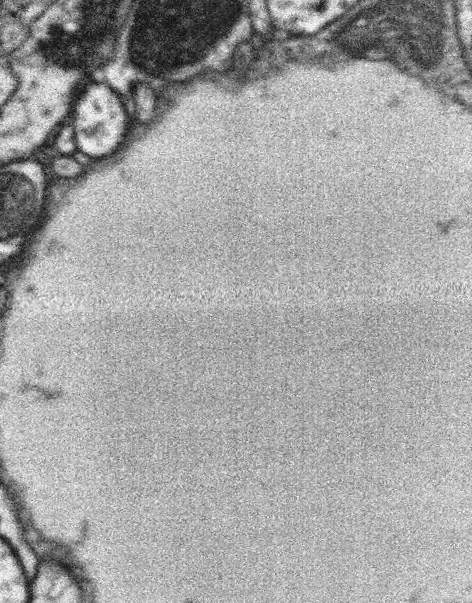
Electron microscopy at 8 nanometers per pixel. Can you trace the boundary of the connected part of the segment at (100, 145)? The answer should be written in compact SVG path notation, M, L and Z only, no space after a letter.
M95 79L87 85L80 99L73 103L71 111L78 151L94 158L116 152L116 148L122 144L122 140L129 131L131 122L122 101L121 96L104 81Z

